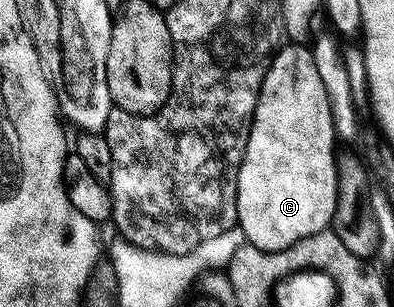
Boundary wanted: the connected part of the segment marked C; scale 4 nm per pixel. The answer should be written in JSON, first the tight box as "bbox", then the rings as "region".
{"bbox":[238,43,338,251],"region":[[[286,43],[275,55],[254,112],[246,155],[238,167],[238,222],[247,242],[264,251],[280,251],[308,235],[327,232],[338,210],[338,162],[328,91],[316,71],[313,52],[302,43]]]}

